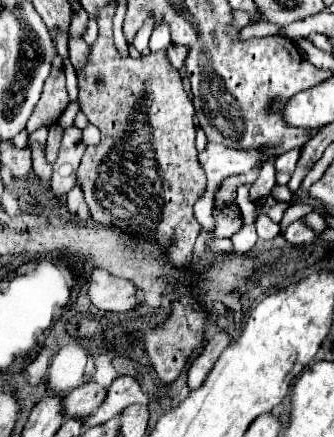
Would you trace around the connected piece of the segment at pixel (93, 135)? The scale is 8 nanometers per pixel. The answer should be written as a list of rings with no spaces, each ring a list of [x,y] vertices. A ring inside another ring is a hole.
[[[92,124],[82,131],[82,139],[86,145],[97,145],[100,142],[100,137],[100,131]]]

